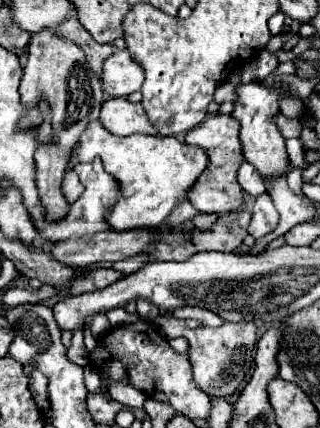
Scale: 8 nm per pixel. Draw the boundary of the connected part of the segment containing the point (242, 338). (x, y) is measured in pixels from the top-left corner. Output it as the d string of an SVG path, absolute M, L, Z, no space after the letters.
M156 317L156 325L164 337L186 337L190 343L190 363L196 385L210 397L230 399L244 383L250 365L254 363L256 351L256 325L254 323L224 323L220 327L198 327L188 329L184 320Z

